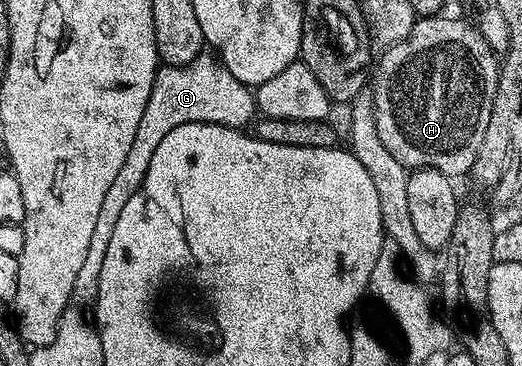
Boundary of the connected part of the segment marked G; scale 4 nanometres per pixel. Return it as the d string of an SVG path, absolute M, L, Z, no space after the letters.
M201 54L183 67L160 66L155 75L153 93L149 95L149 105L145 105L145 113L141 113L141 125L137 125L137 137L133 137L129 157L125 157L125 165L121 165L113 185L109 185L105 192L101 209L97 213L97 226L93 228L93 241L89 241L89 253L85 253L85 265L81 265L81 273L77 273L79 295L83 295L83 299L91 295L91 287L99 287L95 271L101 271L101 265L105 265L105 253L109 253L113 228L117 226L117 220L127 202L133 198L133 193L143 190L149 161L153 161L153 152L157 150L157 145L161 145L161 140L177 125L216 123L222 127L243 129L256 115L254 90L233 77L233 73L214 54Z

